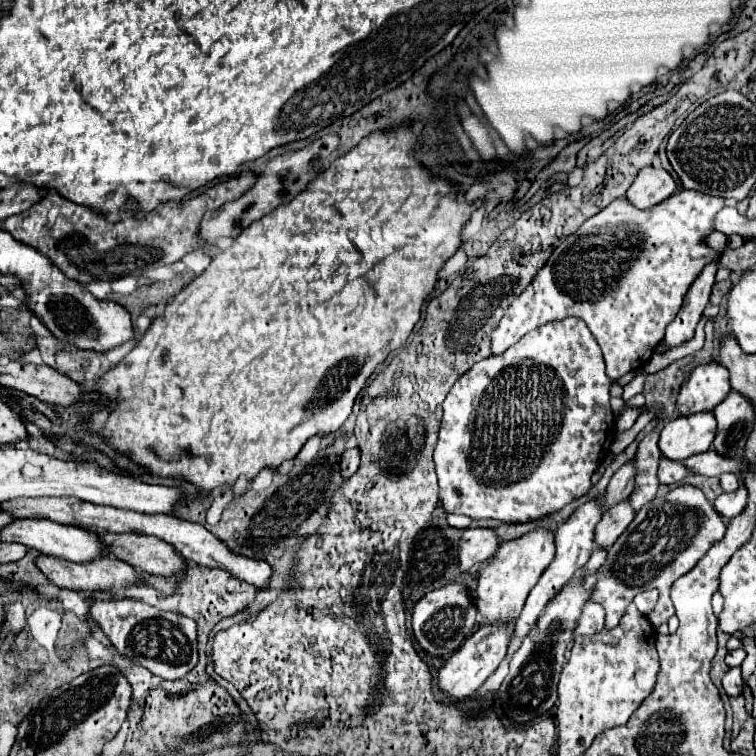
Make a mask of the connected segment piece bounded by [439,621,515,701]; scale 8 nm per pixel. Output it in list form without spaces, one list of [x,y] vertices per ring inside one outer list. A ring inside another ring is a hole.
[[[495,621],[481,625],[461,647],[459,651],[453,653],[453,657],[441,667],[439,671],[439,687],[449,693],[449,699],[465,699],[471,697],[483,683],[485,679],[501,665],[501,661],[507,657],[509,643],[513,639],[513,629],[515,621]]]

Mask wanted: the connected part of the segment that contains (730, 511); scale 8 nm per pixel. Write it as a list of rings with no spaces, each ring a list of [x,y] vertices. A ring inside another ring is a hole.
[[[741,483],[737,491],[731,493],[721,493],[715,499],[715,509],[725,517],[725,519],[733,519],[737,517],[747,505],[747,487]]]

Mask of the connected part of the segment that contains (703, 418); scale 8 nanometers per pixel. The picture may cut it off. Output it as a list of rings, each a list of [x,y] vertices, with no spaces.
[[[713,411],[679,415],[665,423],[659,439],[661,453],[675,461],[685,461],[695,453],[703,453],[713,445],[717,421]]]

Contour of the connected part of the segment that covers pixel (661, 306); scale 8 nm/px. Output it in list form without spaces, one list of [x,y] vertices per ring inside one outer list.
[[[679,189],[651,209],[637,209],[627,197],[615,199],[595,217],[587,219],[573,235],[569,235],[565,243],[551,253],[549,261],[537,273],[525,293],[513,301],[499,327],[491,335],[493,355],[501,355],[525,333],[545,323],[561,321],[565,317],[579,317],[587,323],[589,331],[597,339],[605,357],[607,375],[613,381],[633,369],[641,369],[661,343],[665,327],[679,313],[689,285],[697,279],[705,265],[721,259],[721,251],[711,249],[703,239],[715,231],[713,221],[723,207],[723,197],[705,195],[695,189]]]

